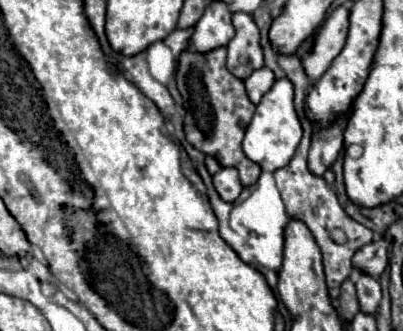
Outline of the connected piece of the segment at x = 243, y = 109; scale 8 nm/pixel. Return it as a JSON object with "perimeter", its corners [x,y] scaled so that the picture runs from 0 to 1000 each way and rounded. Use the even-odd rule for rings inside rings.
{"perimeter":[[[533,145],[514,163],[494,157],[449,163],[439,211],[439,266],[454,290],[454,320],[464,332],[454,356],[459,417],[474,441],[484,441],[484,453],[529,471],[548,502],[588,508],[598,556],[623,562],[638,550],[648,508],[603,465],[598,423],[608,411],[613,375],[633,344],[633,314],[613,302],[603,248],[568,224],[558,175],[563,175],[558,145]]]}

